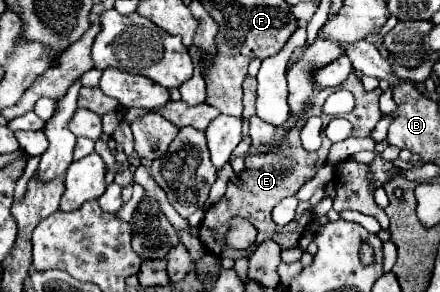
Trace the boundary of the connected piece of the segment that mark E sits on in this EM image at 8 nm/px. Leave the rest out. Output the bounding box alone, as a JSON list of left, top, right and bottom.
[200,92,334,258]

